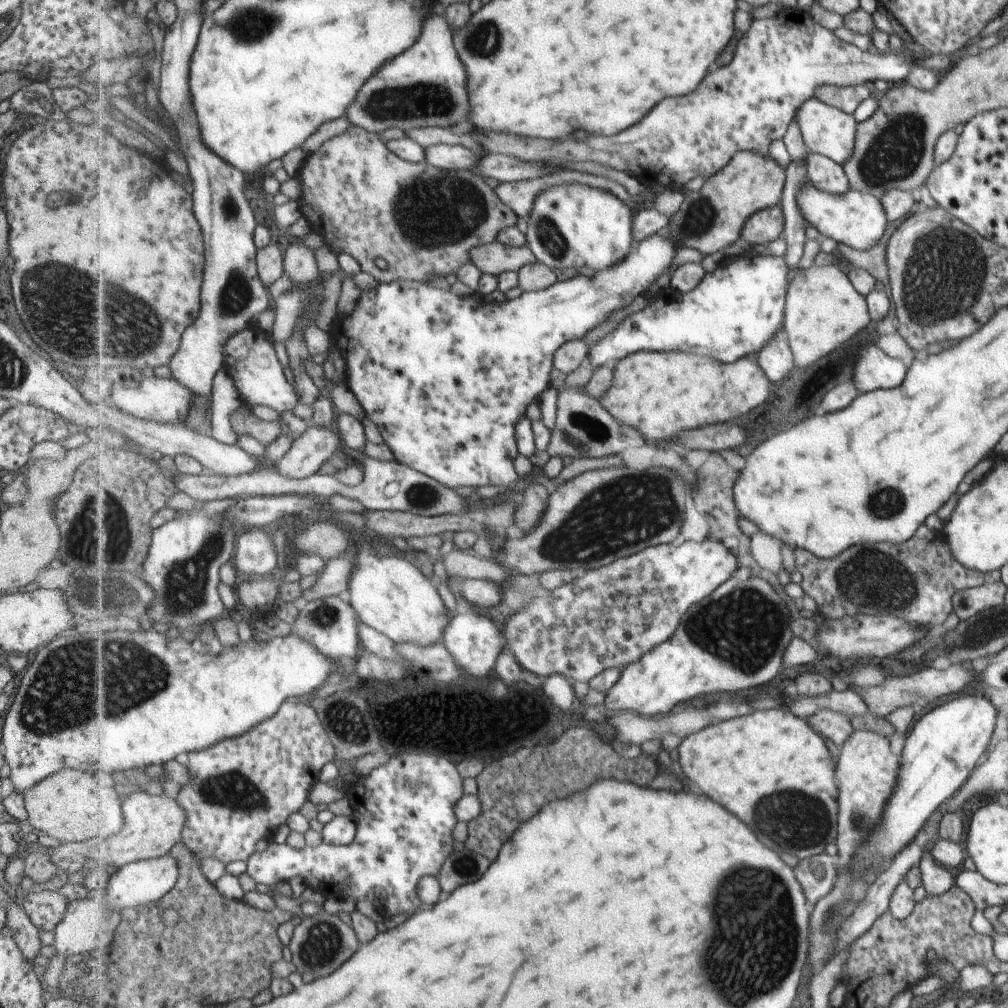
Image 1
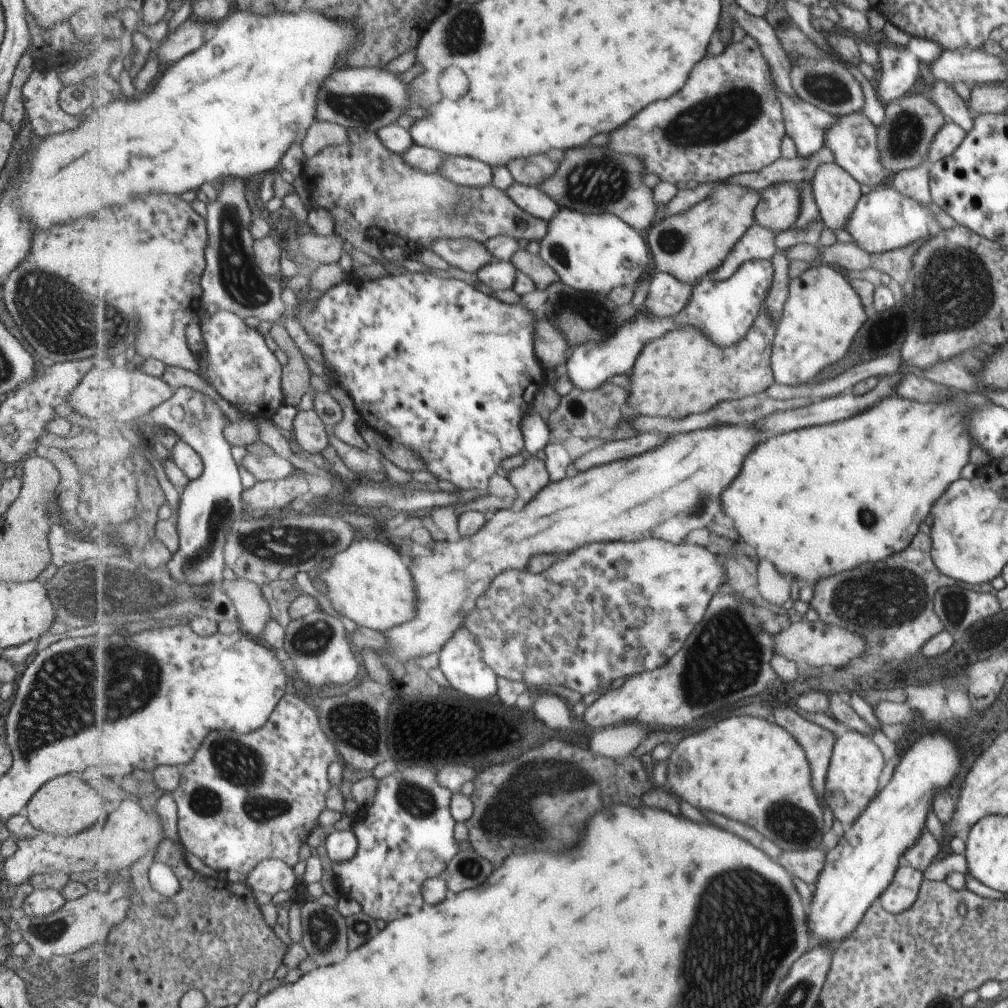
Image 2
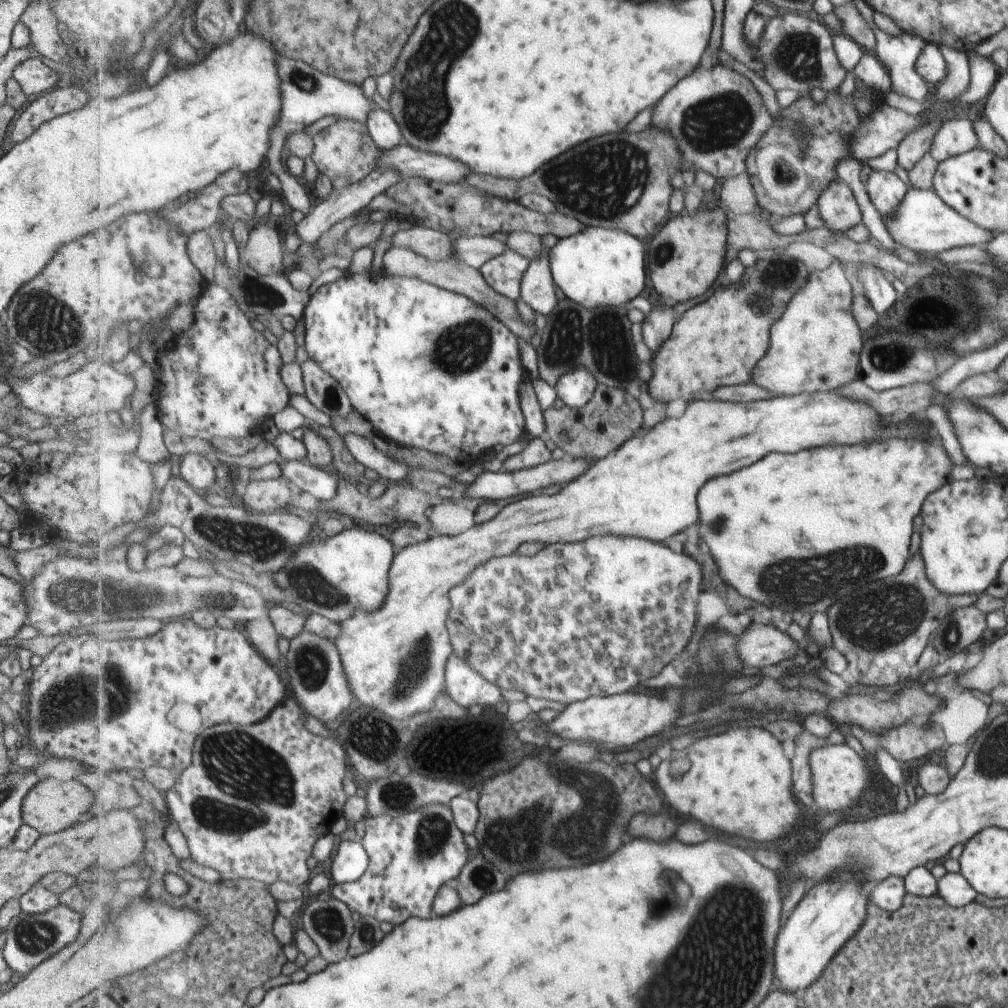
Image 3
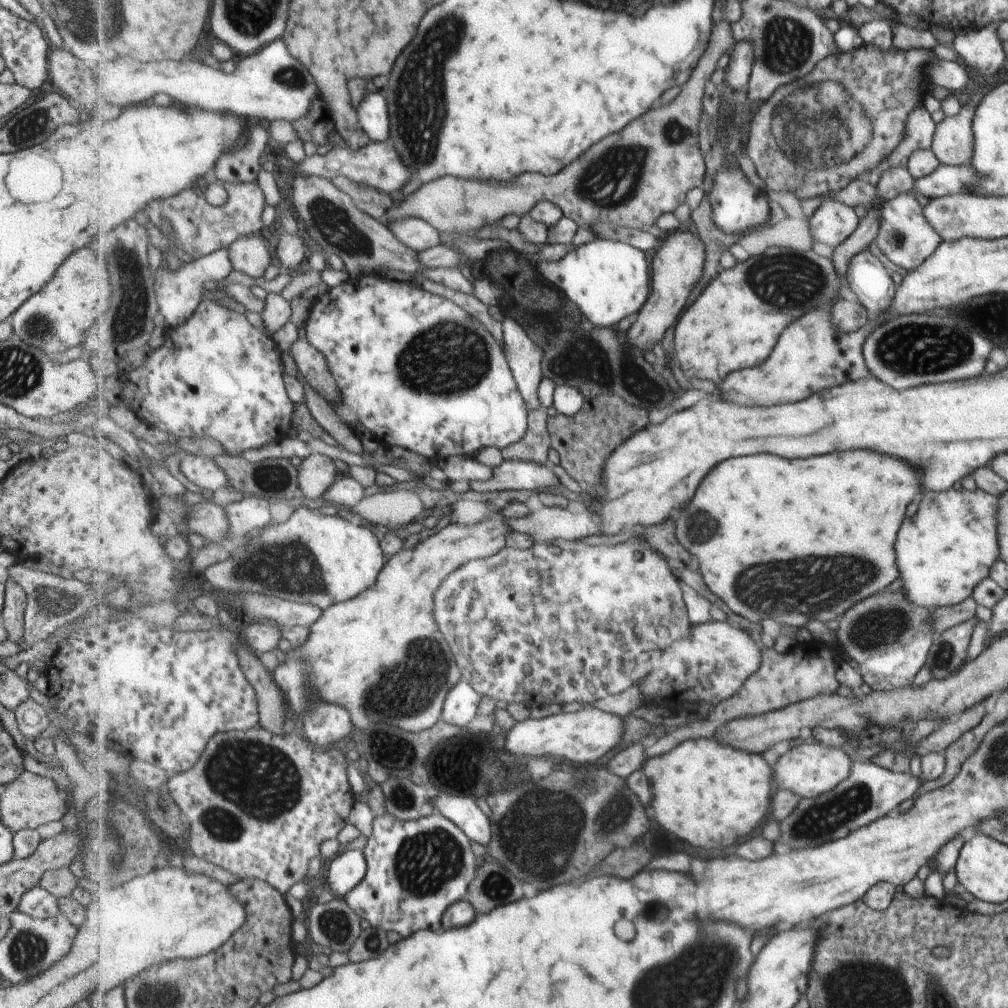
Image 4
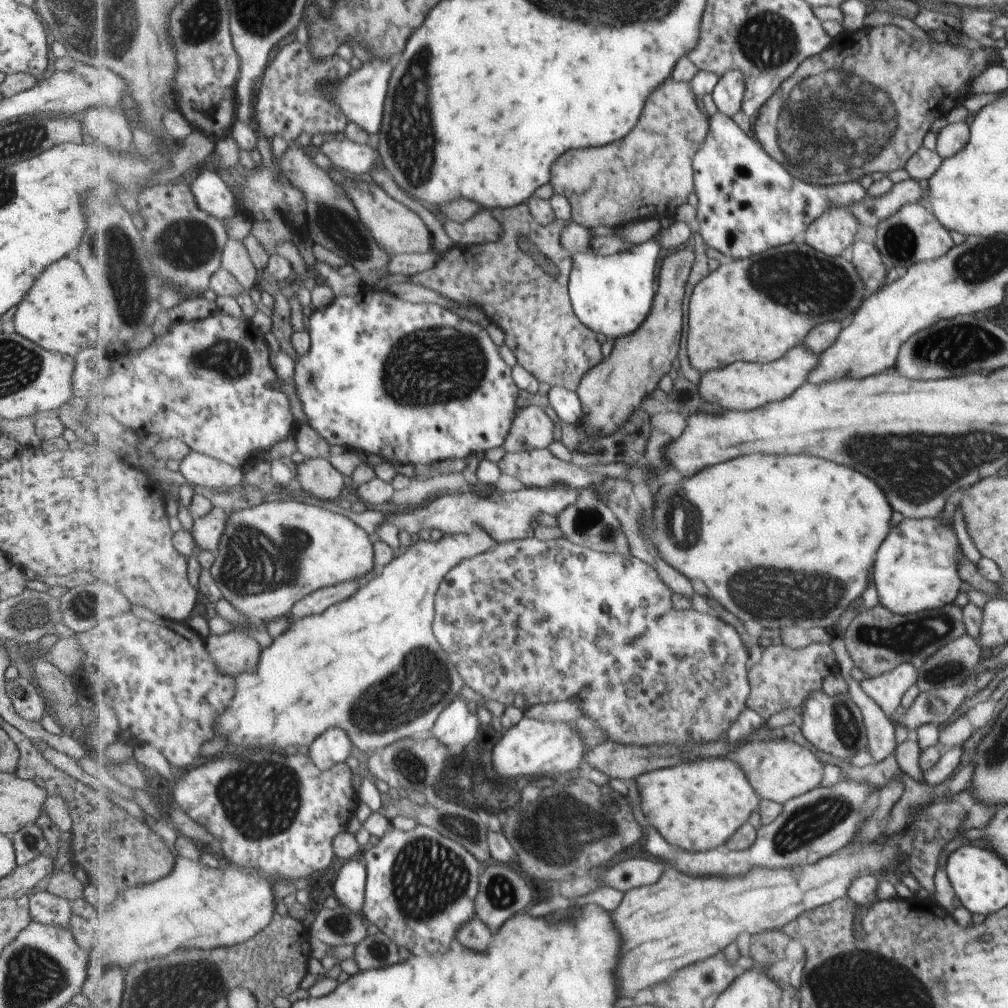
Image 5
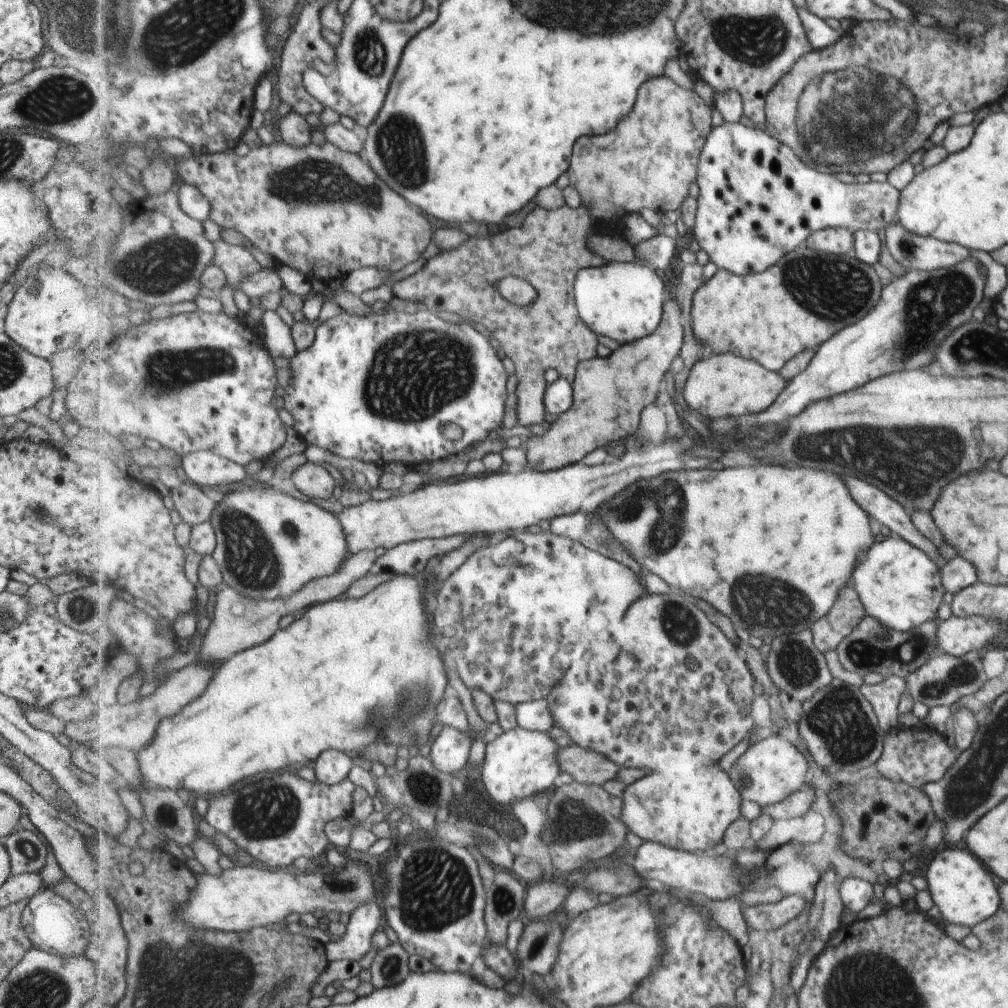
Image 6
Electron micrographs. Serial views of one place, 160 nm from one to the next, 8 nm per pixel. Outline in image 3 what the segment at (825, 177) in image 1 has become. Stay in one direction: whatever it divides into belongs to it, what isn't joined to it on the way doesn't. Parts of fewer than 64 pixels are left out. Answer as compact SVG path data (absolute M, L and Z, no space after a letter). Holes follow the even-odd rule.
M841 179L831 181L819 194L816 208L825 228L831 232L843 233L851 226L857 226L861 213L851 193L851 188Z

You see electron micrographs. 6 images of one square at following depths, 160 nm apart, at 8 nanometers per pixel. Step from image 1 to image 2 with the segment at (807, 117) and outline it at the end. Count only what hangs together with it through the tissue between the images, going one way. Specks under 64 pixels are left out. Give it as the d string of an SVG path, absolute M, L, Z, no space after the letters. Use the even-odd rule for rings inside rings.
M862 111L838 116L828 127L825 127L822 146L831 153L832 162L852 176L864 190L889 186L891 177L883 170L878 159L875 127Z

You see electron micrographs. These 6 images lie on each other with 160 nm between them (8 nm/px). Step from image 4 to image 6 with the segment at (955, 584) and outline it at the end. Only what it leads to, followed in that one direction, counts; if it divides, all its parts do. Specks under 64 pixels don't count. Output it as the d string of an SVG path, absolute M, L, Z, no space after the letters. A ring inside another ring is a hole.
M891 535L881 538L866 552L866 558L854 572L852 586L865 615L899 632L911 631L935 617L944 587L942 580L939 580L939 570L927 558L924 550L907 543L901 537Z

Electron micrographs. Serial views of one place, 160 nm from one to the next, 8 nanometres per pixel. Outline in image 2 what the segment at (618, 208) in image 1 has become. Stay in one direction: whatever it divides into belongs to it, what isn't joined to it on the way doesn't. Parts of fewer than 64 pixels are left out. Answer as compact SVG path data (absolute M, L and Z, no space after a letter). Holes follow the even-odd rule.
M561 207L547 222L547 234L539 240L539 255L571 288L604 297L615 286L635 286L645 277L651 262L648 242L615 213L584 213Z

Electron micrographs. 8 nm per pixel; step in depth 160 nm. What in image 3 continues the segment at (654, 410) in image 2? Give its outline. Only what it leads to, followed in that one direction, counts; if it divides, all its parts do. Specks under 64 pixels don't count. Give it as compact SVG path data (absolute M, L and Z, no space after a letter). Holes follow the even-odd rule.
M785 251L774 252L770 258L760 258L755 265L746 268L742 283L729 285L724 290L713 293L712 296L697 304L683 314L675 324L672 335L667 342L658 348L652 358L652 376L647 382L650 396L659 402L675 402L685 400L693 402L701 392L720 391L726 386L748 383L752 380L754 368L759 359L769 350L769 330L779 318L791 295L806 283L808 277L806 265L795 260Z

